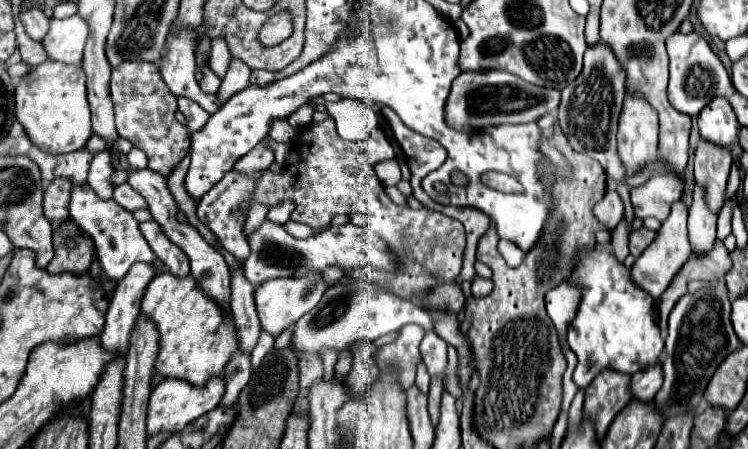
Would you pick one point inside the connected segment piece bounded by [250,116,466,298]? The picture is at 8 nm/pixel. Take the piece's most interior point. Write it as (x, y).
(337, 177)

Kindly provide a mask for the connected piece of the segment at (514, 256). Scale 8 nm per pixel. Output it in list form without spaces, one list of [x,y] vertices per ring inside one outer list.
[[[500,240],[498,250],[500,250],[500,254],[504,256],[506,264],[508,264],[508,266],[512,266],[512,268],[520,266],[520,264],[522,264],[522,260],[524,260],[524,252],[522,252],[522,250],[520,250],[520,248],[518,248],[514,242]]]

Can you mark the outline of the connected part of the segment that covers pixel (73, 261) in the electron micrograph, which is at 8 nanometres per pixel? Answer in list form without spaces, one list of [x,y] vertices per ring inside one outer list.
[[[66,220],[54,228],[54,260],[46,266],[50,274],[82,274],[90,268],[92,260],[94,240],[86,236],[74,220]]]

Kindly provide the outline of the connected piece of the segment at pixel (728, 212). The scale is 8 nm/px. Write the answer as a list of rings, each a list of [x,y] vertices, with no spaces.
[[[724,206],[718,214],[718,240],[724,240],[730,234],[730,222],[732,222],[732,206]]]

